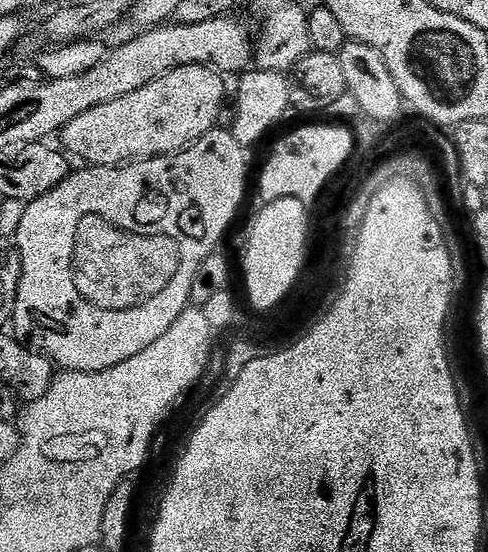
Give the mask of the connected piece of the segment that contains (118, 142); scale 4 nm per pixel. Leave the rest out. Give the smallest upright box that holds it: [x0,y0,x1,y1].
[60,65,226,167]

